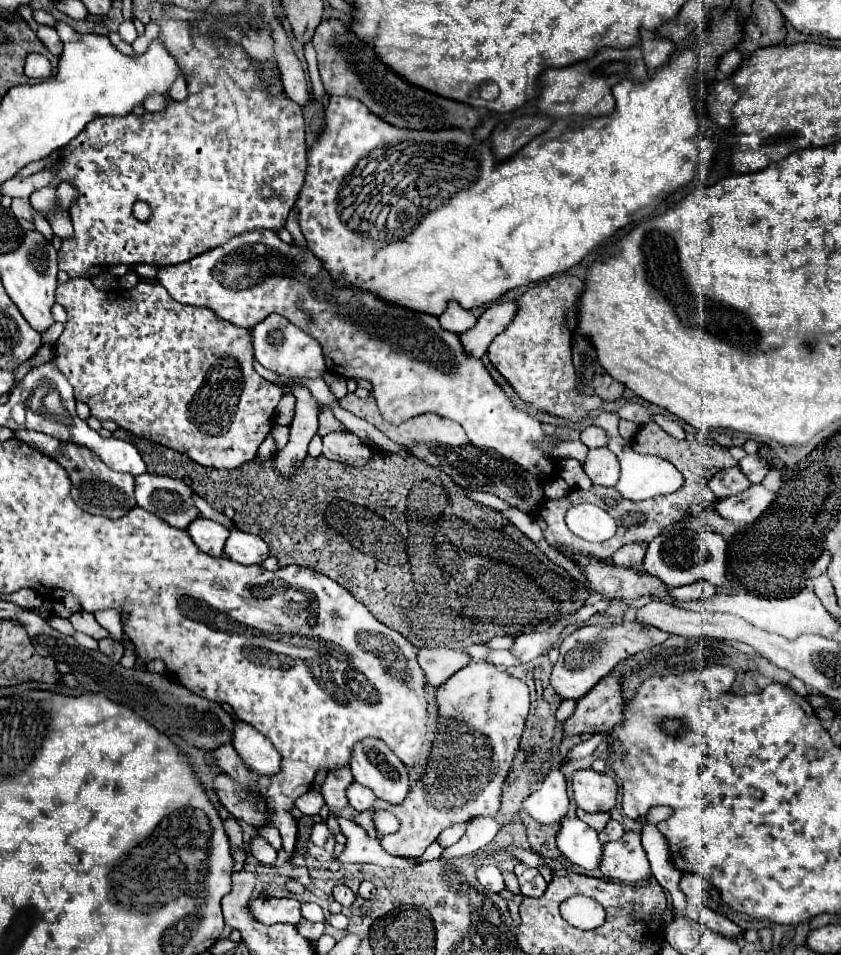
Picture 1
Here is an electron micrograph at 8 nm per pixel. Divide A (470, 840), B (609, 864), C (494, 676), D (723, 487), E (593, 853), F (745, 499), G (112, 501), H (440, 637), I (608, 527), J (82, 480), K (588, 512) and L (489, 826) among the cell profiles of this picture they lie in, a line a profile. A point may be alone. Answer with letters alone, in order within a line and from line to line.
A L
B
C
D
E
F
G J
H
I K

